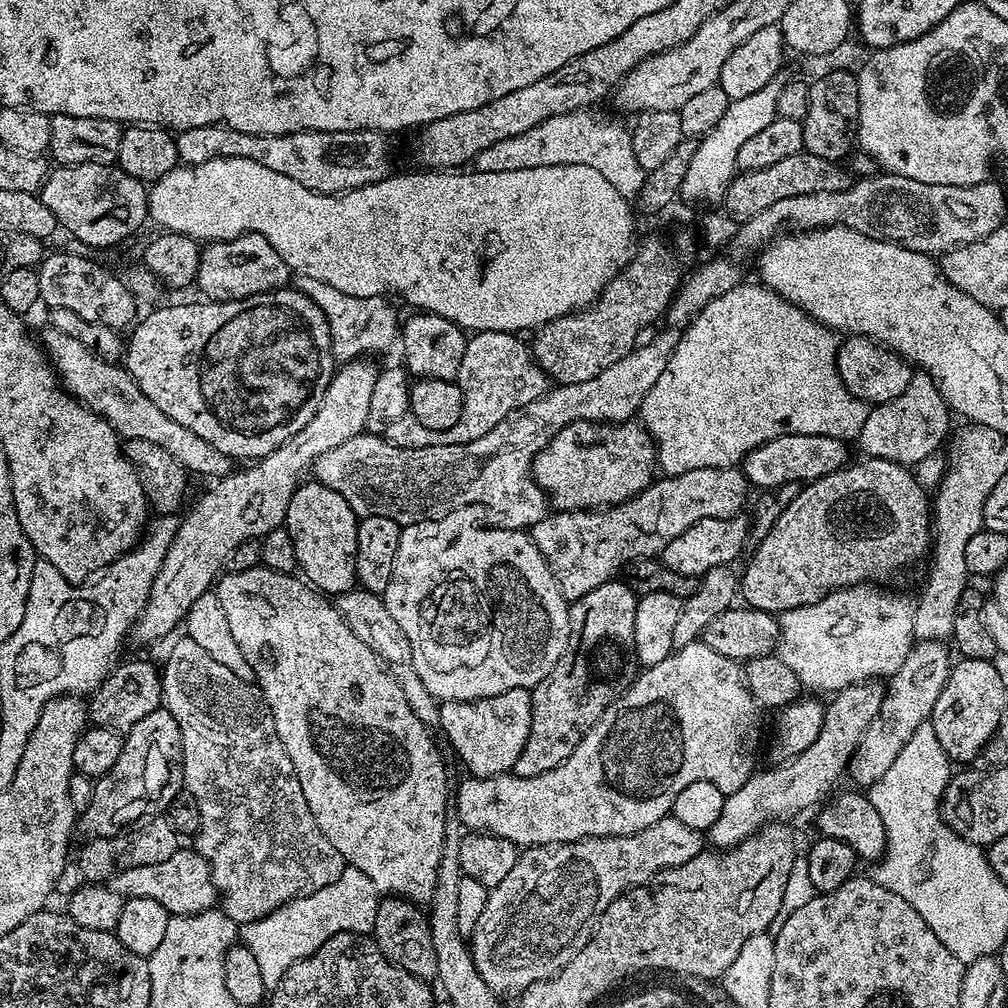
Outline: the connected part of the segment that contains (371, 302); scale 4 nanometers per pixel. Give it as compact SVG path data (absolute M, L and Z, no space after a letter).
M296 276L294 286L299 292L304 292L315 302L318 310L326 318L330 326L330 342L332 343L332 354L337 361L347 362L361 358L371 357L371 352L384 352L392 343L398 340L398 320L396 324L396 312L391 308L389 301L383 296L371 296L370 298L358 298L354 294L342 294L342 290L334 290L334 286L329 286L326 282L318 282L318 278L306 278Z

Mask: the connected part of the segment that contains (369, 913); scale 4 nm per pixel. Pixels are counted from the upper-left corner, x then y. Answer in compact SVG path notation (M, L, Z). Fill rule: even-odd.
M346 866L342 874L330 882L330 886L322 886L322 890L314 890L314 894L294 898L266 914L266 918L258 918L243 925L238 936L250 954L254 954L265 989L271 990L278 986L282 974L286 974L290 966L314 954L314 950L318 950L322 942L334 938L334 934L371 933L381 899L381 893L376 891L374 882L370 882L362 870Z

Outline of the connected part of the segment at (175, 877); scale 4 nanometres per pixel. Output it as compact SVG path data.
M177 850L163 862L154 862L146 866L130 866L121 872L115 872L106 882L106 887L114 890L114 894L130 898L154 898L158 906L162 906L173 916L189 916L199 912L207 912L217 903L216 887L208 864L194 850Z

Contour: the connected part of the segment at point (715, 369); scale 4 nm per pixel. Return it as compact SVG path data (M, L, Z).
M741 282L734 290L714 298L705 308L701 308L688 327L680 334L680 340L672 351L672 357L666 362L666 370L658 377L658 382L650 386L650 394L642 402L638 413L639 423L643 424L652 435L652 443L656 446L656 463L659 471L665 476L677 476L686 474L686 470L702 470L703 468L731 468L743 461L744 455L766 442L770 438L778 438L782 434L826 434L839 440L847 437L847 432L856 434L860 427L866 422L869 405L860 400L842 382L836 365L836 350L838 347L838 336L833 329L827 328L825 324L819 324L813 316L809 316L804 309L791 304L786 298L779 296L773 288L763 283L747 284Z

